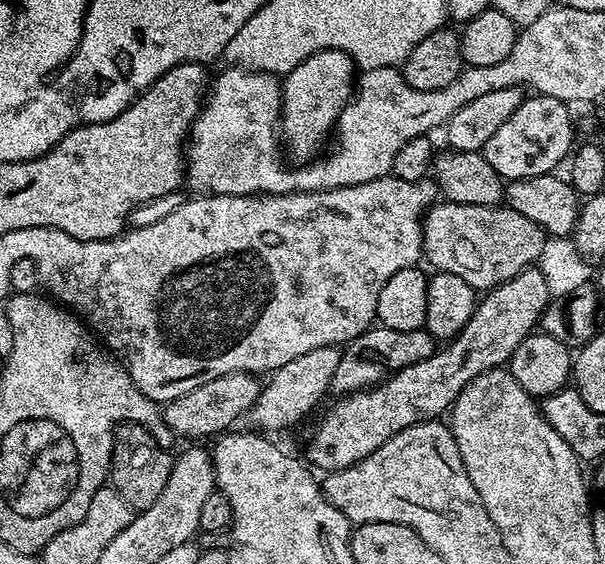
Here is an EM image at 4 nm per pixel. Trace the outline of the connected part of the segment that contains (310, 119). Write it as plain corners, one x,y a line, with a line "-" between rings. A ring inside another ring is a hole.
322,50
306,62
294,66
288,75
282,80
282,95
280,97
280,127
282,129
282,144
285,149
292,151
293,161
308,162
317,155
316,152
324,144
324,139
329,139
330,133
336,127
336,121
340,119
342,110
352,99
354,85
358,79
358,69
352,59
338,50

